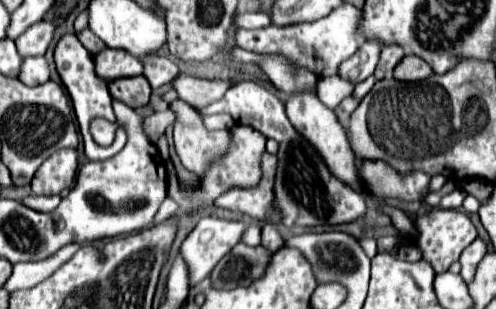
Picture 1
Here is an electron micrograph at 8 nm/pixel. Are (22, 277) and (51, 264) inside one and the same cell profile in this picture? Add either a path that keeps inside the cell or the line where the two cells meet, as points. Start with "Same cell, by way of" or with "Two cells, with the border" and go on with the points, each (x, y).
Same cell, by way of (36, 270)

